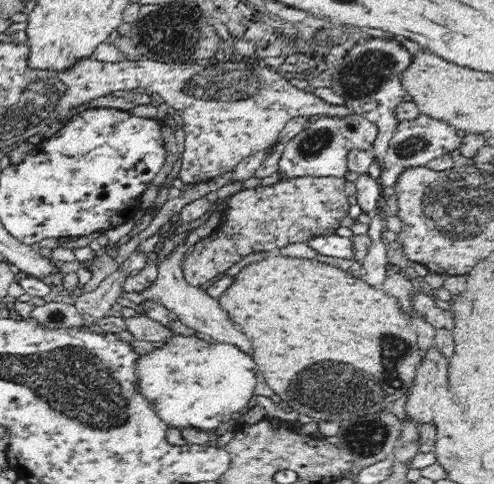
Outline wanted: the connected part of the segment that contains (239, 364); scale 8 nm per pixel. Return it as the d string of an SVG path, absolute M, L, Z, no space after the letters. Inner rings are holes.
M173 332L166 342L163 347L138 356L136 383L156 415L169 427L215 430L220 424L235 420L245 407L253 404L258 370L248 354L232 344L208 343L194 334L182 336Z

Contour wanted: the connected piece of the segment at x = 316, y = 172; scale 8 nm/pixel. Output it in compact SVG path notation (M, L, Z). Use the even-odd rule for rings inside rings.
M356 113L345 117L317 116L315 119L310 119L308 126L304 127L304 130L301 130L280 150L279 172L282 174L282 178L298 178L298 176L334 176L343 178L348 170L348 152L352 148L364 151L370 149L378 134L377 130L376 124Z

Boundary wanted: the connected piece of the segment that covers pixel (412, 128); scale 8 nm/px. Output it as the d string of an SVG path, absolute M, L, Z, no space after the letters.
M420 113L416 118L403 120L398 123L390 139L388 150L382 158L381 175L379 183L382 186L393 186L404 170L412 166L425 166L430 160L438 156L448 155L462 144L462 138L456 135L456 129L443 120L434 120L427 114Z

